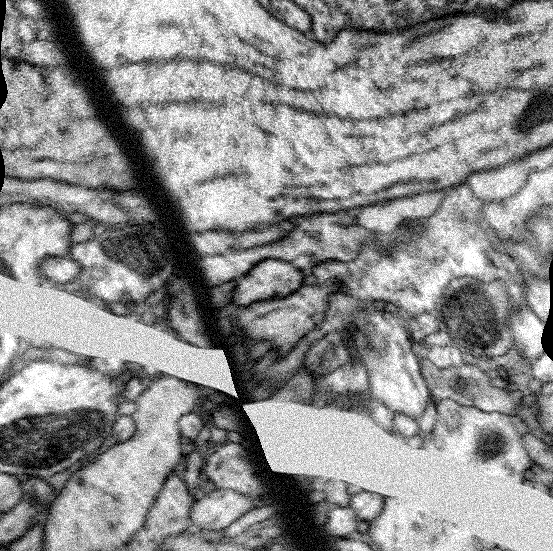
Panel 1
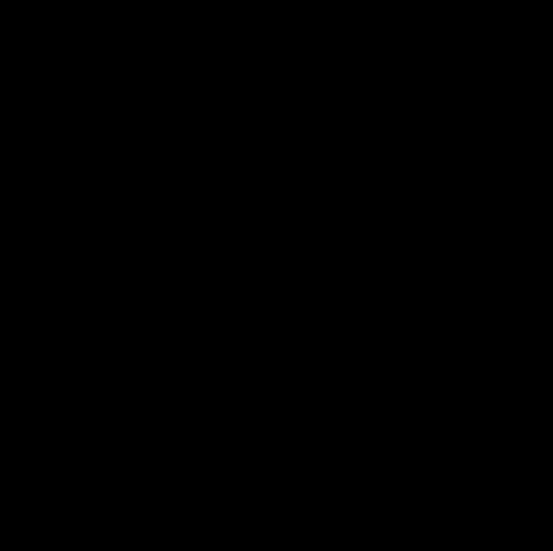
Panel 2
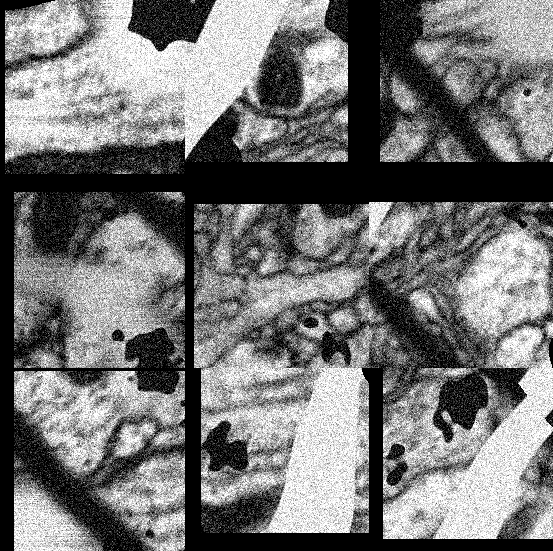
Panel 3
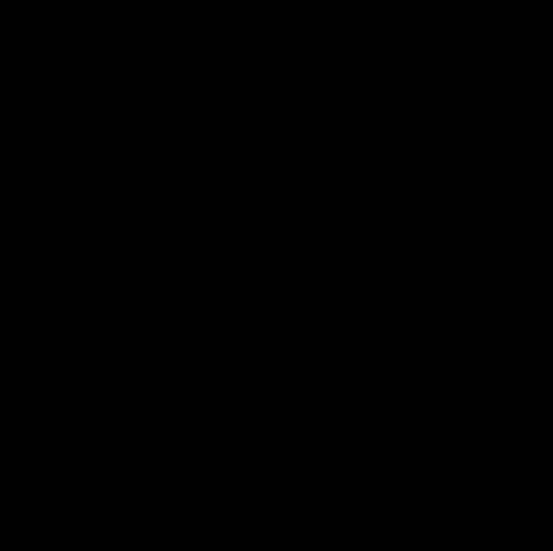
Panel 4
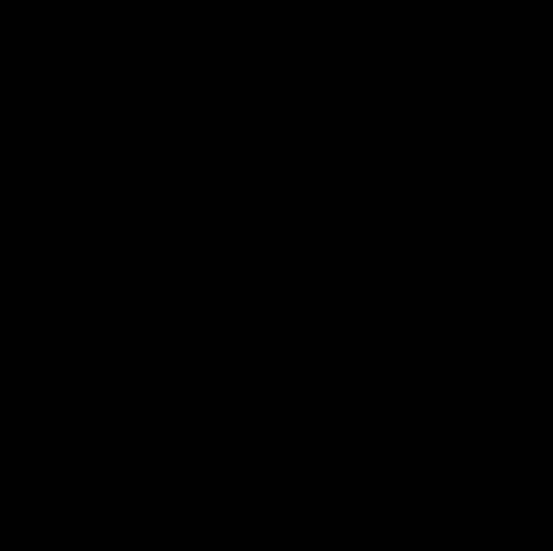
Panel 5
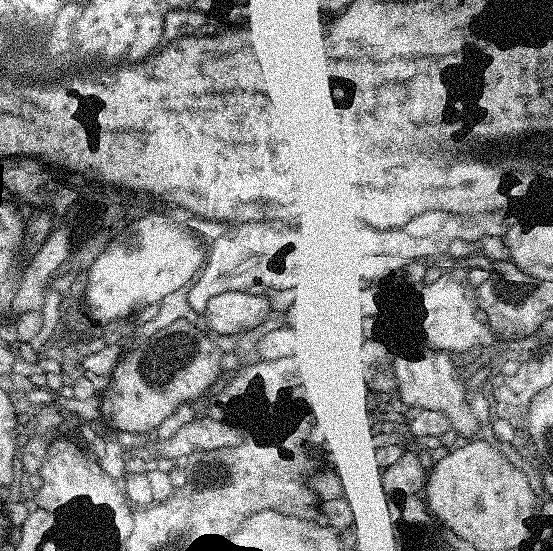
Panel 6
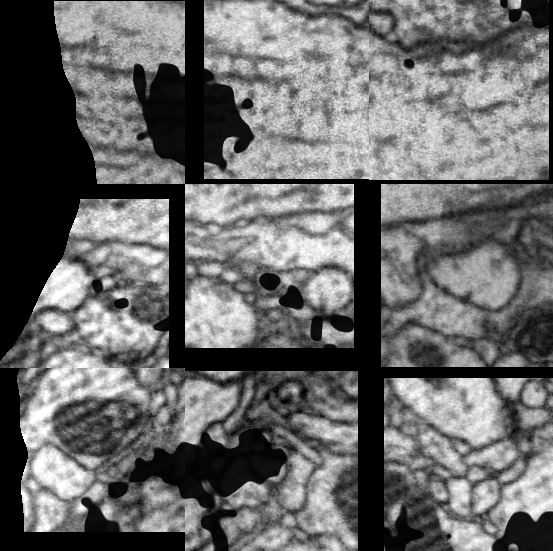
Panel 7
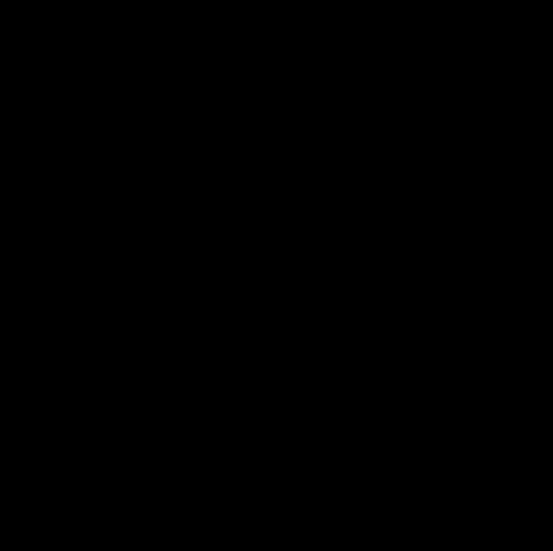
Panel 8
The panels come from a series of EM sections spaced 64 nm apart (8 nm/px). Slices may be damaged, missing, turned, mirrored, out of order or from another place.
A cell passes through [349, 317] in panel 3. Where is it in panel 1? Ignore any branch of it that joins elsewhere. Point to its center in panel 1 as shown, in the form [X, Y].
[340, 524]

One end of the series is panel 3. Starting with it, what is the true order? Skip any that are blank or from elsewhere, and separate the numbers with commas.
3, 6, 7, 1

